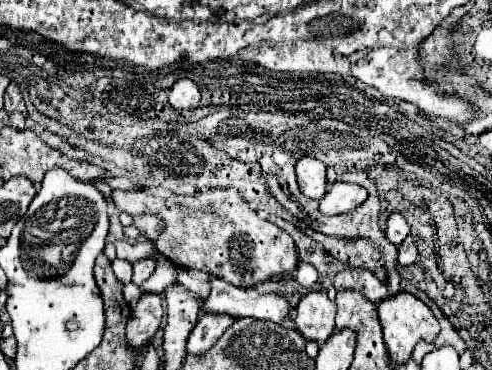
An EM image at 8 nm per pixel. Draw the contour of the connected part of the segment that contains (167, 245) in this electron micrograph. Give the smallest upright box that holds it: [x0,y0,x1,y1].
[111,188,299,288]

